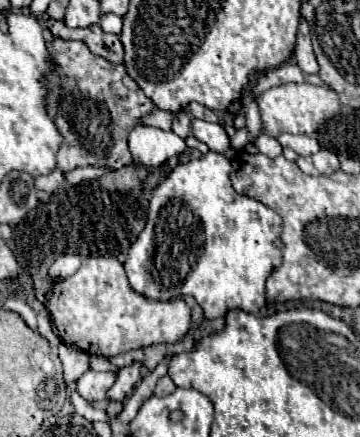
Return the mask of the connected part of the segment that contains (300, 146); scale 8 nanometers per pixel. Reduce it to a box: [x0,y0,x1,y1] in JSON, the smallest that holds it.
[276,132,320,156]

